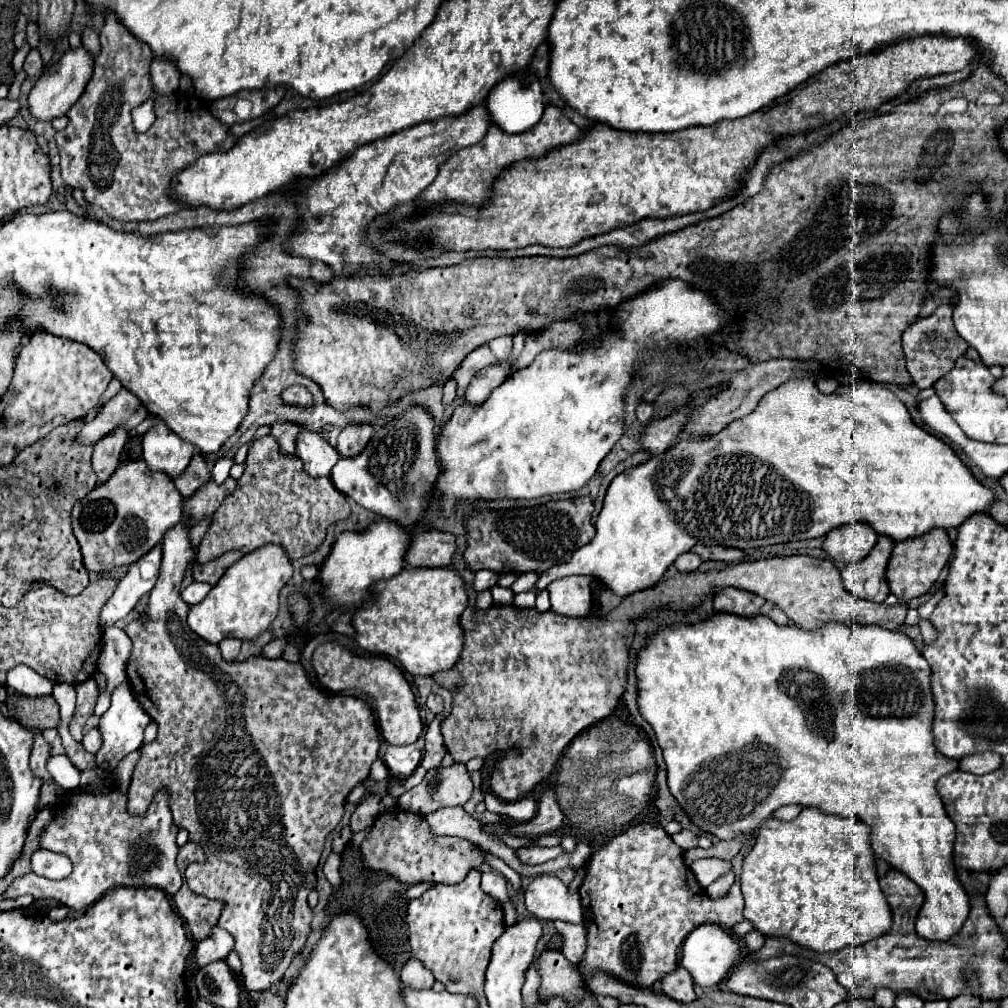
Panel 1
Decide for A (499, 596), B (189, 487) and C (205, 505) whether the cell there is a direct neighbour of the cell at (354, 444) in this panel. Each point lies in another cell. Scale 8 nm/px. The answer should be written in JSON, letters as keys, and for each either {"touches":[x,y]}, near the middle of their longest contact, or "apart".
{"A":"apart","B":"apart","C":"apart"}

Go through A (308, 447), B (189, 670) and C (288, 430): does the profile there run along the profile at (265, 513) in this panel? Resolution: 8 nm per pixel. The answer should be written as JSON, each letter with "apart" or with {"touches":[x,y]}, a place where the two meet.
{"A":{"touches":[305,470]},"B":{"touches":[196,554]},"C":{"touches":[279,446]}}

